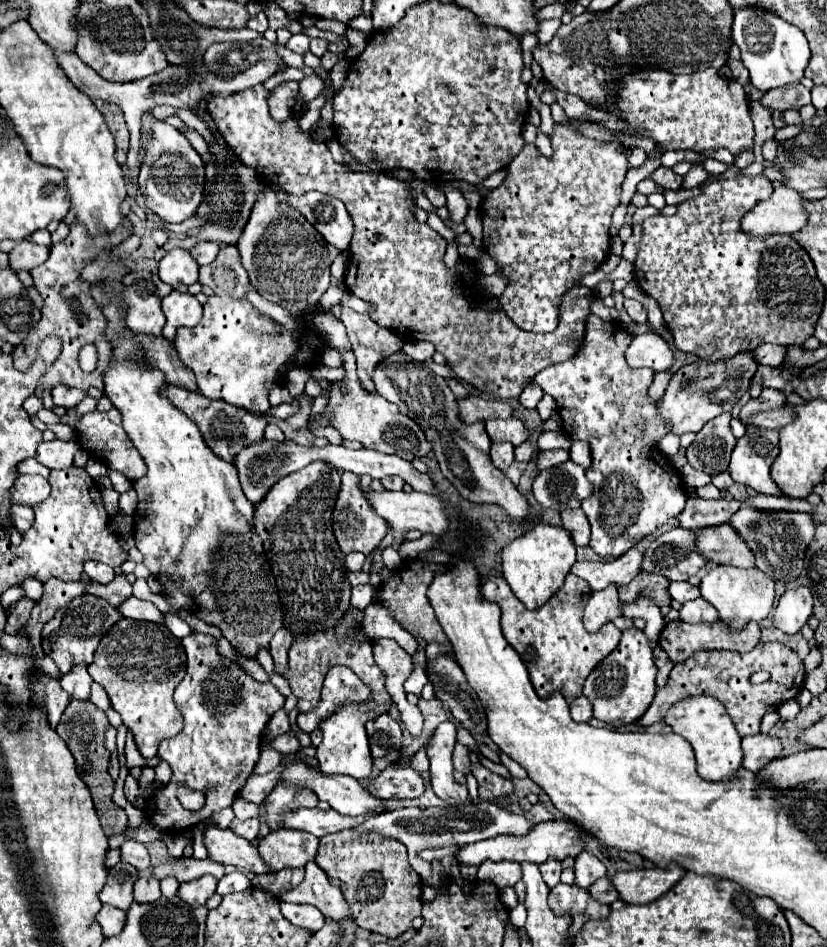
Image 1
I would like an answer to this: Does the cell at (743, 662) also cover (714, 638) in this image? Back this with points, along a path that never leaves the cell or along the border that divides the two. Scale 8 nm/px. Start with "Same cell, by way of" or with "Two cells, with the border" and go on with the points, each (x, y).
Two cells, with the border (675, 664), (684, 662), (692, 655), (702, 651), (730, 650), (737, 651), (738, 653), (747, 653), (753, 649), (755, 644), (761, 642)

